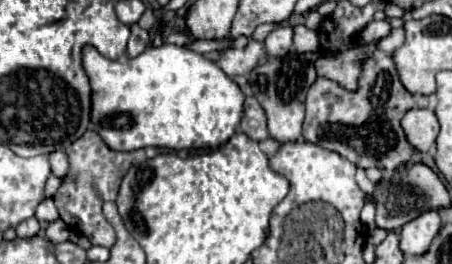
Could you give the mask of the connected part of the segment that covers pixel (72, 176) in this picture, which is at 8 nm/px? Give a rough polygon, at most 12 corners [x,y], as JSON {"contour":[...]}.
{"contour":[[94,130],[64,152],[70,170],[54,196],[60,218],[92,244],[116,232],[102,202],[132,164],[158,150],[114,152]]}

